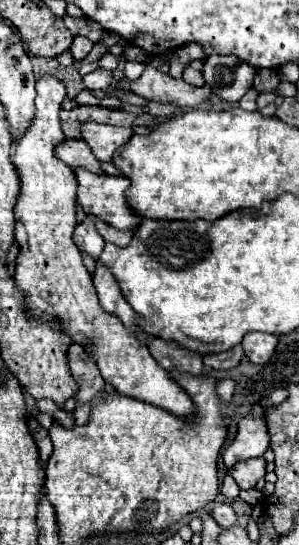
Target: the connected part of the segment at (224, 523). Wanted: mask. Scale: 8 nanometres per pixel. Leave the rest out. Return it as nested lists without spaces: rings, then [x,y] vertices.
[[[218,503],[218,505],[214,507],[214,511],[212,511],[212,517],[214,517],[216,523],[218,523],[220,527],[224,527],[224,529],[238,525],[238,517],[236,517],[234,509],[232,509],[228,503]]]

